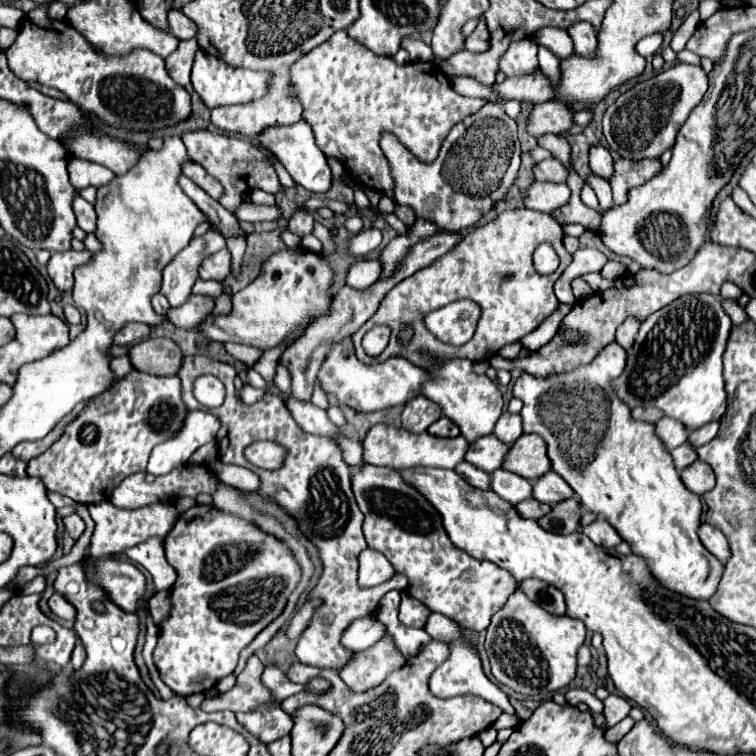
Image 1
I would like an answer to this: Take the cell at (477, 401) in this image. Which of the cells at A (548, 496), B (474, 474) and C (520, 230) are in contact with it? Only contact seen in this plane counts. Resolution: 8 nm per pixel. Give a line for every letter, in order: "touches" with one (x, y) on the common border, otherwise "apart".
A: apart
B: apart
C: touches (451, 358)

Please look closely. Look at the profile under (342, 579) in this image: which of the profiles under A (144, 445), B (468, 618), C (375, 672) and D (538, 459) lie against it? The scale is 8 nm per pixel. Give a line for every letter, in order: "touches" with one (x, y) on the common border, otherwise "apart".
A: touches (182, 392)
B: touches (359, 509)
C: touches (347, 663)
D: apart

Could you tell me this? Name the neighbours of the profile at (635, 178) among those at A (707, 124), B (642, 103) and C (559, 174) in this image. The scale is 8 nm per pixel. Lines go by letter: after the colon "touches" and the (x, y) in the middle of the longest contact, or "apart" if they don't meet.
A: touches (636, 187)
B: touches (638, 159)
C: apart

